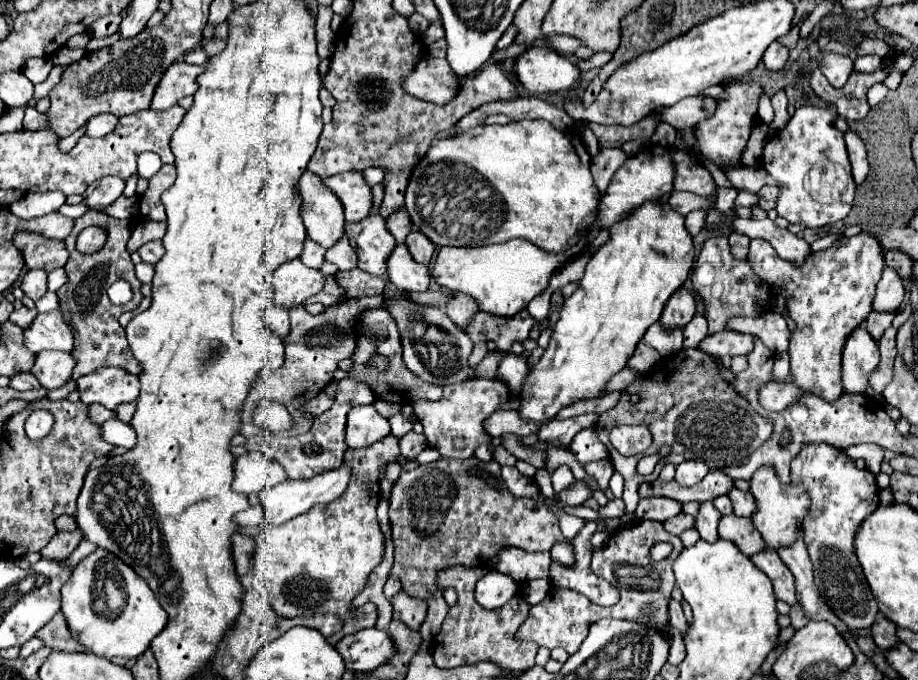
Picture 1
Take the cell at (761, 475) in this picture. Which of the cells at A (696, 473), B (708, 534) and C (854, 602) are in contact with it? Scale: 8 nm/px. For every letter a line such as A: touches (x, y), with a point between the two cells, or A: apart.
A: apart
B: apart
C: touches (809, 504)

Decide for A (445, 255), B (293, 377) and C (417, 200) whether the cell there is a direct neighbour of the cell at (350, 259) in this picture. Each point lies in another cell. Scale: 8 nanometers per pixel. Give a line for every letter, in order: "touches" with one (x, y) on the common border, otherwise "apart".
A: apart
B: apart
C: apart

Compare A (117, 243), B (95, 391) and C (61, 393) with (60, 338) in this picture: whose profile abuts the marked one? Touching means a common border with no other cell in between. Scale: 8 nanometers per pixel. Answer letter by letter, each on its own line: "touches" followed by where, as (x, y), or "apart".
A: touches (72, 327)
B: apart
C: apart

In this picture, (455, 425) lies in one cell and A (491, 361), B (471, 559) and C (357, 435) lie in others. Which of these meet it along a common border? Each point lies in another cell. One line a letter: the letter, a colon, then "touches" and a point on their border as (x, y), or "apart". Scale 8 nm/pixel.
A: touches (483, 378)
B: touches (457, 459)
C: apart

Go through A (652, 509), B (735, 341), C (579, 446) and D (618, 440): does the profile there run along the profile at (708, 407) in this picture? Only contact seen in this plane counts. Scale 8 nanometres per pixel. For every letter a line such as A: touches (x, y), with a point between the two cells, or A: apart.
A: touches (637, 506)
B: touches (709, 355)
C: touches (601, 441)
D: touches (629, 425)

